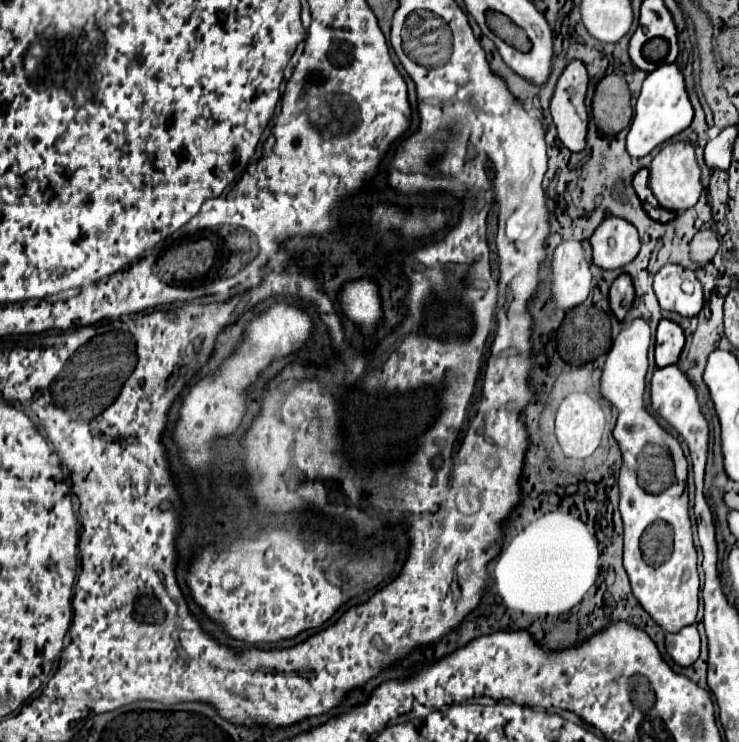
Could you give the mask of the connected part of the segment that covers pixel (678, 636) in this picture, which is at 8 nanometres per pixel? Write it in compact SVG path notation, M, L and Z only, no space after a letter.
M696 625L666 635L666 651L680 667L690 667L700 655L700 635Z

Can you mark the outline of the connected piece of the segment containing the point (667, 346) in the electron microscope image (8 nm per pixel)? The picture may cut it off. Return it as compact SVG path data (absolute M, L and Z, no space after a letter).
M662 319L656 331L656 365L666 367L678 361L684 349L684 331L678 323Z

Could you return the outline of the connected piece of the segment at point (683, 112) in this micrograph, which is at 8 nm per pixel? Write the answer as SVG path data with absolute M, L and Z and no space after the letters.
M674 63L660 65L646 77L638 103L634 107L634 119L630 123L630 133L626 139L628 153L632 157L648 155L654 147L662 145L670 137L684 131L692 123L692 117L694 117L694 109L690 105L686 85L684 85L684 75L680 67Z

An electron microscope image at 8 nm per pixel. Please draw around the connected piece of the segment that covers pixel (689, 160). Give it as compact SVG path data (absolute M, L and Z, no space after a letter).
M678 141L678 143L668 143L664 145L658 155L652 159L650 165L650 189L654 197L658 199L664 209L672 211L686 211L692 205L696 205L700 193L702 193L702 183L700 183L700 167L696 163L694 147L688 141Z

